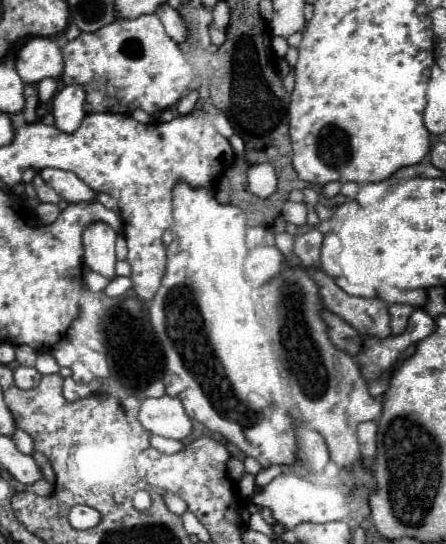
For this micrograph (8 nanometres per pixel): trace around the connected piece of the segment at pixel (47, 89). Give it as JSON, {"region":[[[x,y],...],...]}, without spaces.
{"region":[[[43,79],[41,83],[39,83],[39,99],[41,99],[41,103],[47,103],[47,101],[51,101],[51,97],[55,95],[55,91],[57,91],[57,87],[59,87],[59,83],[57,83],[57,79]]]}

